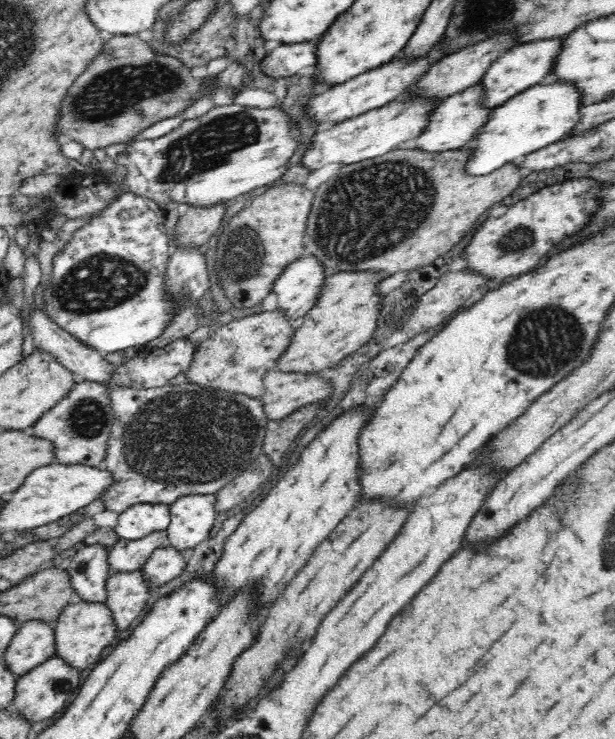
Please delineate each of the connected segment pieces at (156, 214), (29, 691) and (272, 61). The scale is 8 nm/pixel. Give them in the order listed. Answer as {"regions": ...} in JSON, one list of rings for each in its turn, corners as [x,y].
{"regions":[[[[124,193],[120,195],[102,210],[102,213],[90,218],[89,222],[76,230],[72,234],[69,242],[53,256],[52,276],[50,276],[50,281],[45,283],[41,288],[40,295],[43,300],[41,310],[44,310],[43,312],[45,312],[46,316],[54,321],[58,327],[62,328],[62,331],[70,333],[72,337],[78,339],[78,341],[86,345],[86,347],[96,349],[96,351],[102,354],[116,352],[117,350],[126,350],[126,348],[130,347],[138,347],[144,345],[146,342],[150,342],[150,340],[154,340],[154,338],[162,334],[164,328],[166,328],[168,323],[172,322],[172,318],[178,314],[178,309],[174,311],[174,307],[170,305],[170,301],[164,299],[164,293],[162,293],[162,280],[167,268],[166,262],[168,262],[171,251],[173,251],[168,245],[168,233],[169,229],[164,227],[164,210],[158,207],[154,201],[137,197],[134,193]]],[[[49,657],[46,662],[29,670],[24,676],[16,680],[14,698],[9,705],[18,717],[26,719],[28,723],[37,723],[49,718],[56,718],[57,713],[72,702],[80,686],[80,671],[70,667],[66,661],[58,657]]],[[[317,41],[302,44],[281,44],[270,53],[264,54],[260,69],[266,77],[288,79],[312,69],[316,63]]]]}

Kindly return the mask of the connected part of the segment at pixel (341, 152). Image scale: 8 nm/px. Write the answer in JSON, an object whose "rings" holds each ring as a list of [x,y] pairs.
{"rings":[[[396,99],[380,108],[335,125],[321,127],[312,136],[299,164],[308,170],[308,174],[311,174],[328,164],[338,164],[342,168],[342,166],[368,161],[392,152],[398,144],[417,138],[425,130],[426,124],[428,124],[428,114],[432,112],[432,108],[436,108],[439,101],[404,99],[400,102]]]}

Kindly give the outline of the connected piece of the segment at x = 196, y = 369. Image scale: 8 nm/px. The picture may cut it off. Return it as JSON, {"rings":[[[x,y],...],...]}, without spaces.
{"rings":[[[284,311],[254,313],[242,319],[229,319],[197,346],[186,372],[186,383],[212,387],[232,394],[258,399],[264,392],[262,376],[274,371],[278,356],[290,344],[296,323],[284,317]]]}

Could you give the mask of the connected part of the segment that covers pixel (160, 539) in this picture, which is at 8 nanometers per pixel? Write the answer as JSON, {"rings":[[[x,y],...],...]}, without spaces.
{"rings":[[[156,531],[140,540],[118,540],[109,548],[108,571],[132,572],[139,570],[146,564],[154,550],[168,545],[166,531]]]}

